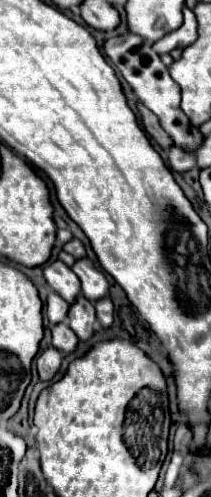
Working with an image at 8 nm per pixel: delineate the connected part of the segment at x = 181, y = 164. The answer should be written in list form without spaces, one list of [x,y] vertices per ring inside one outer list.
[[[173,145],[173,149],[169,149],[169,163],[171,163],[171,167],[175,171],[185,173],[185,171],[195,167],[195,155],[185,151],[185,149],[181,149],[179,145]]]

